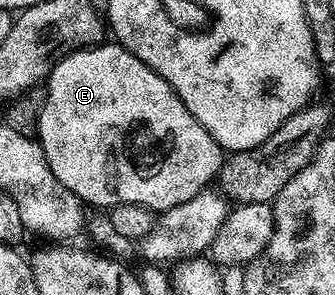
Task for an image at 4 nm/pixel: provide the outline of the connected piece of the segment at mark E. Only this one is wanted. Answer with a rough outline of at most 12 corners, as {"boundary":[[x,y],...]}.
{"boundary":[[65,53],[36,139],[83,205],[161,214],[224,149],[140,58]]}

